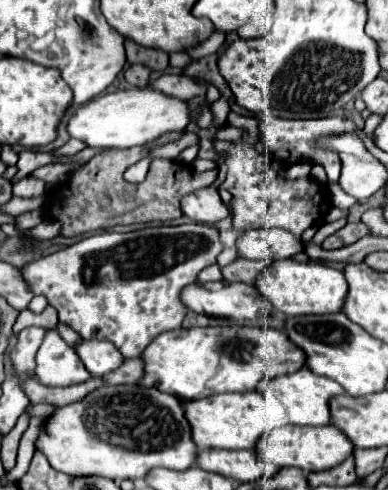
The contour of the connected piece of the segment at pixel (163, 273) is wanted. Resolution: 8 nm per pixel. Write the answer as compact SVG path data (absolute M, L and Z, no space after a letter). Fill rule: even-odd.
M194 222L144 228L136 232L102 232L26 264L22 268L22 276L28 280L34 294L44 294L48 304L58 310L60 322L76 330L84 340L108 340L124 358L140 358L156 336L182 326L182 320L188 314L188 308L180 298L182 288L196 282L202 268L216 264L216 256L222 248L216 228Z

